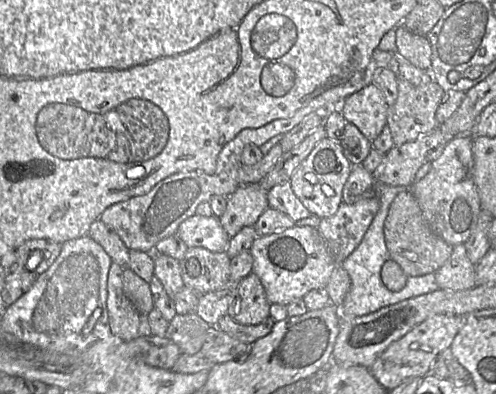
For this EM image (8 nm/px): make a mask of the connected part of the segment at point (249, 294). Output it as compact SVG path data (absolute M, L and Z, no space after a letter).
M252 272L241 280L229 314L243 325L257 325L270 317L270 305L260 278Z

